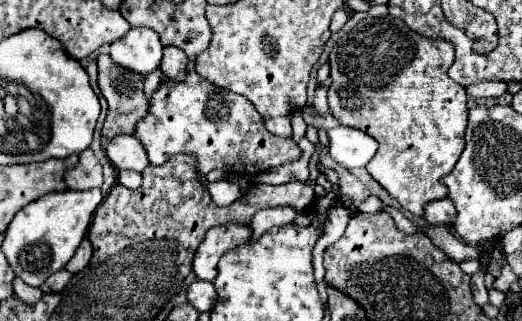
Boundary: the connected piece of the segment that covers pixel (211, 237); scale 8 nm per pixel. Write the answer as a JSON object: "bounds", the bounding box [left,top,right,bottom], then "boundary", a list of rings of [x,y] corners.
{"bounds":[193,224,251,282],"boundary":[[[221,224],[211,228],[205,234],[205,240],[199,244],[193,260],[193,272],[199,280],[213,282],[217,276],[217,262],[235,246],[247,242],[251,238],[251,226],[249,224]]]}

